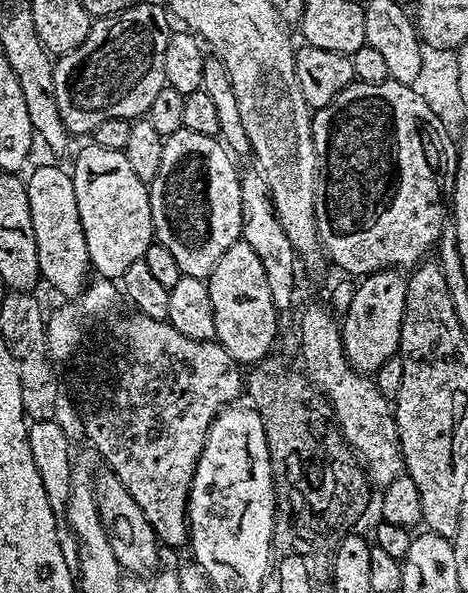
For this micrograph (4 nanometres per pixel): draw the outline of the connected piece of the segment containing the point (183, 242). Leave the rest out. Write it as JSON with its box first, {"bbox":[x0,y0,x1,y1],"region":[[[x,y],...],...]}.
{"bbox":[148,128,242,279],"region":[[[181,128],[167,135],[158,176],[148,186],[152,233],[174,256],[181,275],[208,279],[230,244],[241,241],[242,192],[233,155],[223,141]]]}

